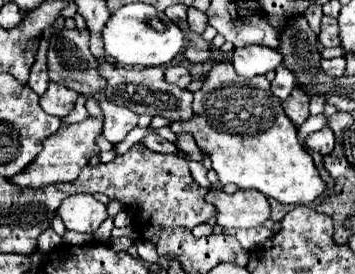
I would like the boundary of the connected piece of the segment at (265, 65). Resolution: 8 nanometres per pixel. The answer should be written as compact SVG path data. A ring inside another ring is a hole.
M244 46L232 52L232 66L242 78L266 74L282 64L282 54L266 46Z

